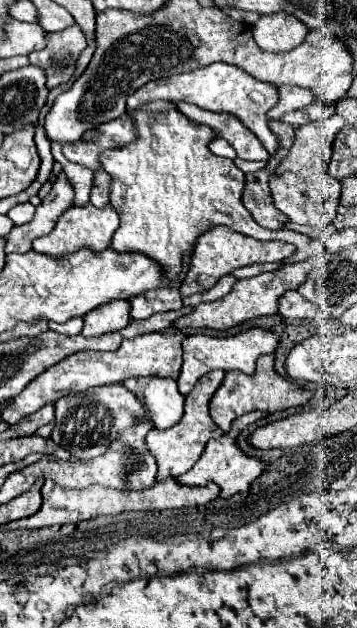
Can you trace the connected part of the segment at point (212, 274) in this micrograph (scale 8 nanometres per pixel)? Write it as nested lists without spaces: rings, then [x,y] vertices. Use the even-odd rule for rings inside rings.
[[[215,226],[215,228],[207,230],[203,236],[199,236],[199,240],[195,244],[195,250],[189,260],[189,270],[181,282],[181,296],[191,296],[197,292],[209,290],[211,286],[215,286],[219,282],[219,278],[223,278],[225,274],[231,274],[233,270],[237,270],[241,266],[249,266],[249,264],[257,264],[257,262],[281,262],[283,258],[287,258],[291,254],[293,254],[291,244],[285,244],[279,240],[261,242],[261,240],[237,234],[231,228]]]

